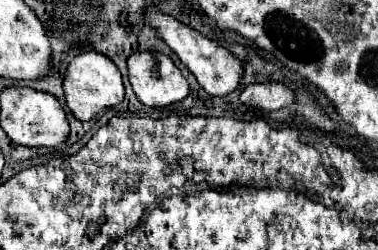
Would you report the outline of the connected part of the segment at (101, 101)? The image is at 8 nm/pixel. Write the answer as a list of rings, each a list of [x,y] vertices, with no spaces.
[[[90,51],[90,53],[84,53],[84,55],[76,55],[76,59],[72,59],[72,63],[66,69],[66,77],[64,77],[64,99],[66,99],[68,109],[72,111],[72,115],[78,121],[88,121],[100,109],[122,103],[122,99],[124,99],[122,75],[120,75],[118,67],[112,63],[112,59],[108,59],[102,53]]]

